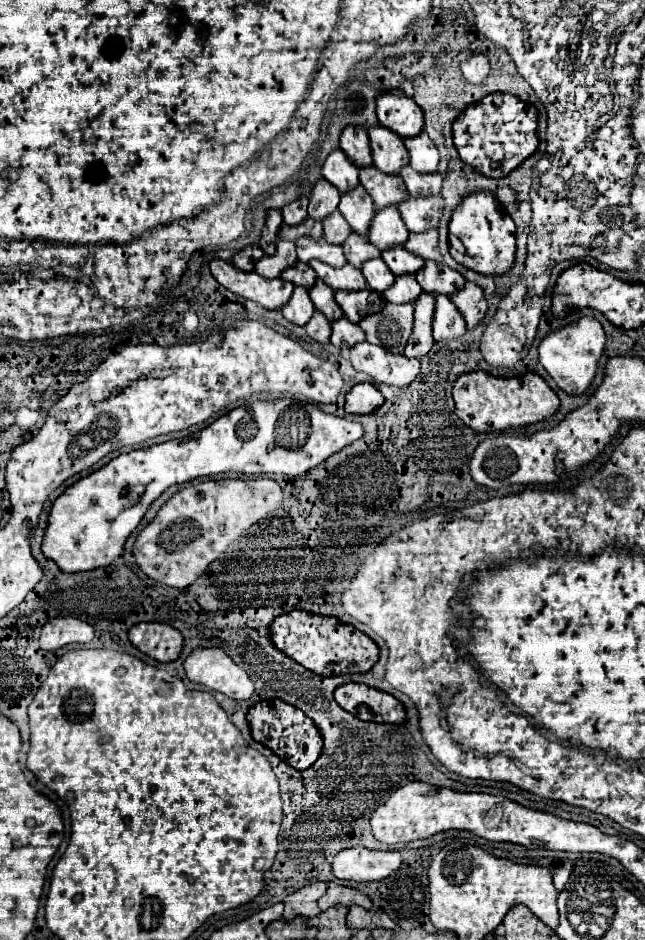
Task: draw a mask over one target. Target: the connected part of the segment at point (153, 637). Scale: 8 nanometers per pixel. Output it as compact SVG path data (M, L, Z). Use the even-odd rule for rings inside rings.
M140 622L130 628L128 638L138 650L160 662L176 660L184 644L182 634L164 622Z

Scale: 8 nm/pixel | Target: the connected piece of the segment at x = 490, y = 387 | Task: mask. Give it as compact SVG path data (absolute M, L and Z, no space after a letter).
M486 372L462 374L454 382L452 398L456 402L456 414L474 432L494 432L538 424L554 416L560 408L556 392L538 374L532 372L516 378L494 378Z

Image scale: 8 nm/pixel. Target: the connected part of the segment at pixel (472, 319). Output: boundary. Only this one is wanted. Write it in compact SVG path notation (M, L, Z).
M466 282L464 290L456 292L454 296L450 296L450 300L462 312L468 330L474 330L482 322L482 318L486 316L488 304L486 304L486 298L482 294L482 288L478 288L472 282Z

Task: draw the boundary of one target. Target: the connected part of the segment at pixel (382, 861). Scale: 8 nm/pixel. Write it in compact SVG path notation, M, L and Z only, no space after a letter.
M354 846L340 850L334 856L332 872L340 880L352 882L372 882L390 876L402 864L398 850L370 850L364 846Z

